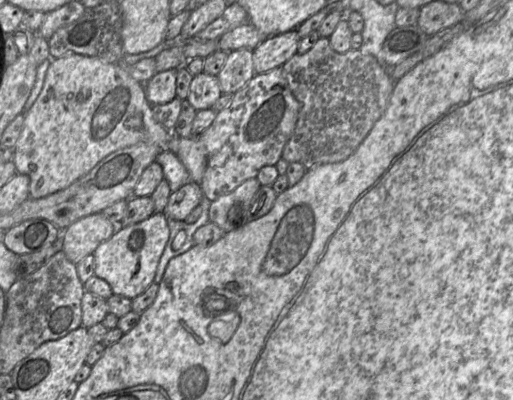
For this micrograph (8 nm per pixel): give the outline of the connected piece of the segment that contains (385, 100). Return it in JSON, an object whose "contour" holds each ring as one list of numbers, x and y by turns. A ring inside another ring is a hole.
{"contour":[[320,37,306,53,293,55,282,68,300,108,294,132,284,146,281,158,289,163,300,163,306,169,342,162,352,155,386,111,395,84,382,61,359,49,338,53,326,37]]}

